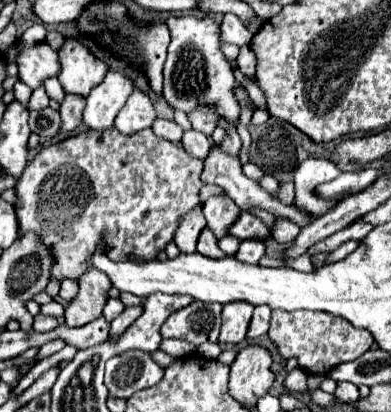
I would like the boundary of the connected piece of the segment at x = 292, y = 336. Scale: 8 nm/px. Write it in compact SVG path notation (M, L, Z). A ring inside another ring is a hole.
M273 310L269 336L275 342L275 346L279 348L283 358L297 358L299 366L309 370L311 374L327 374L337 364L359 358L375 342L371 338L369 330L359 330L359 328L351 326L351 322L347 322L339 316L310 310L292 312Z

